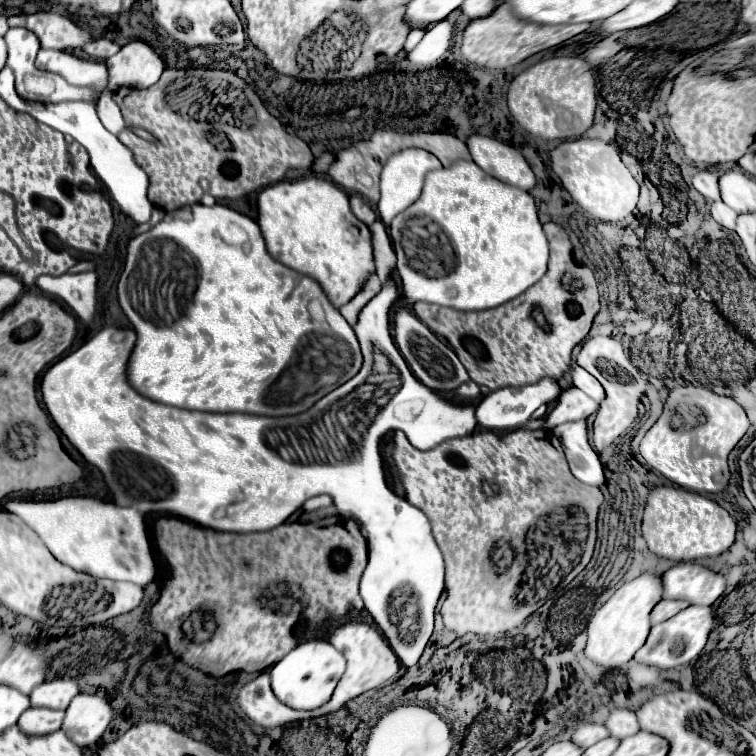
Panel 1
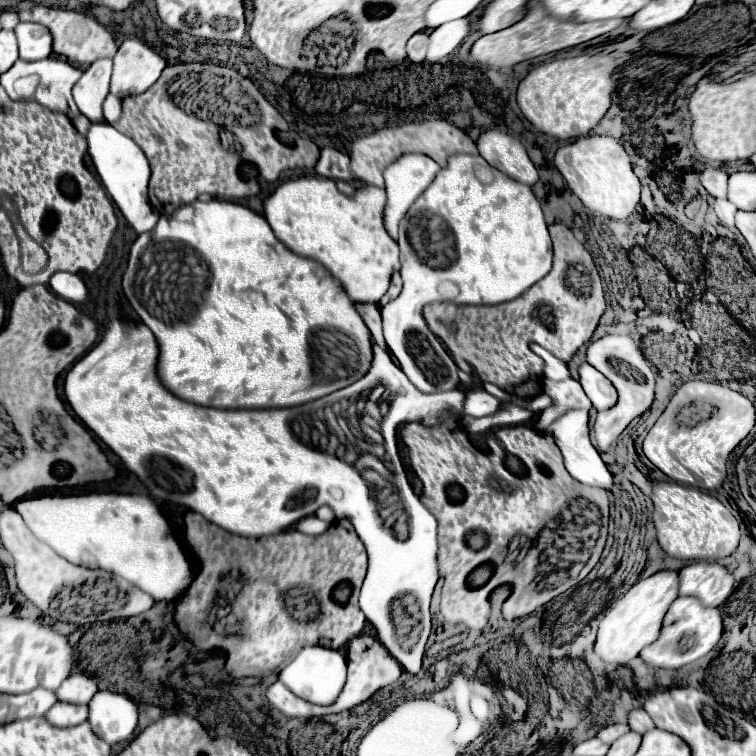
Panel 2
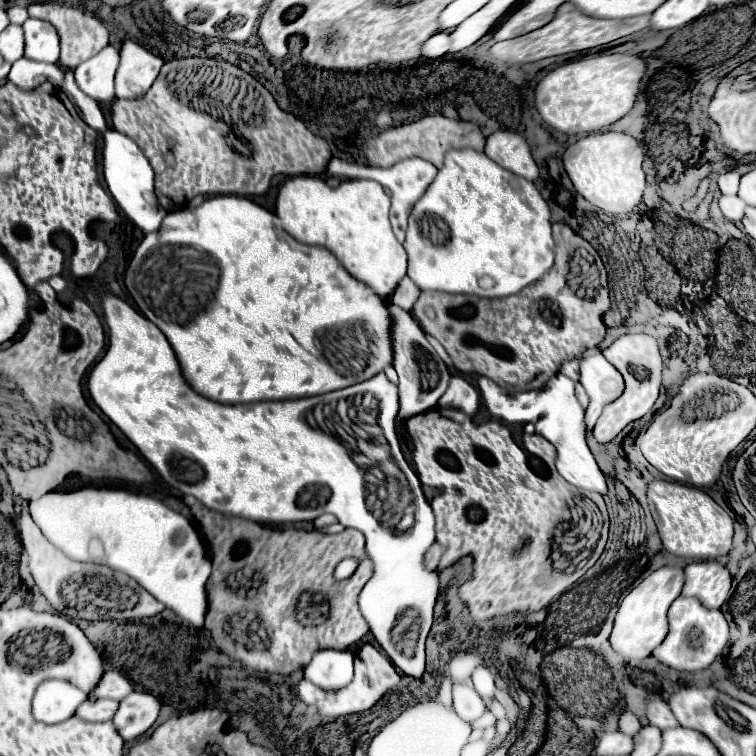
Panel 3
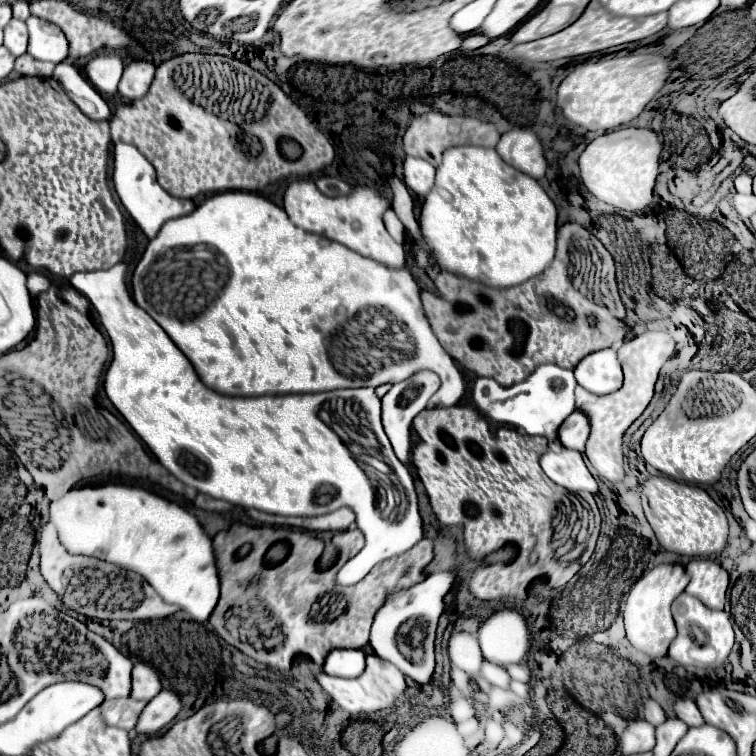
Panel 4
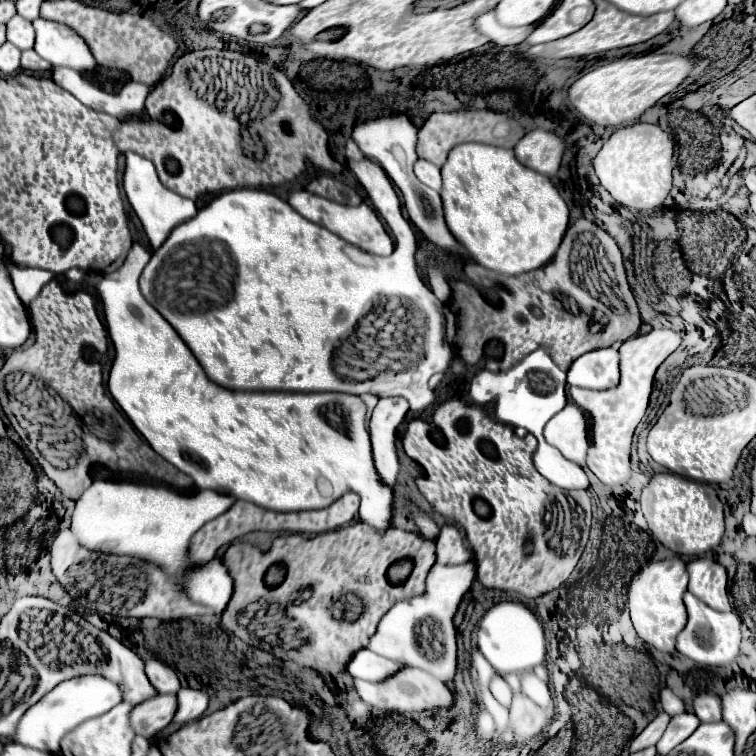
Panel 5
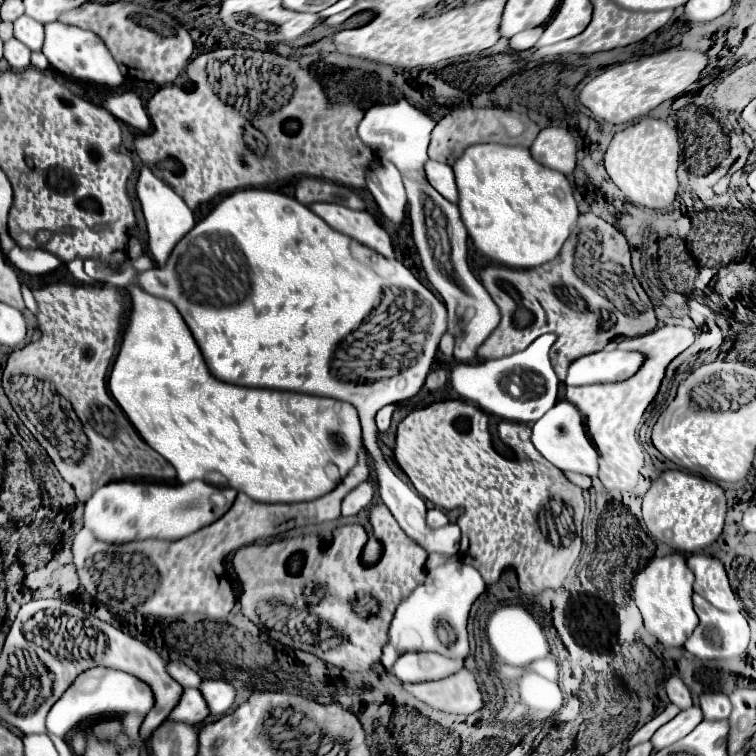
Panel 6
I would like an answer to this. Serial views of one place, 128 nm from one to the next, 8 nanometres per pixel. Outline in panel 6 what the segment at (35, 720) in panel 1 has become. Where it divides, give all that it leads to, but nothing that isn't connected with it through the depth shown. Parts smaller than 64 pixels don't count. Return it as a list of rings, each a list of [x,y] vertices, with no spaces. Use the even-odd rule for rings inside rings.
[[[186,688],[182,694],[180,704],[174,708],[168,720],[186,722],[186,724],[198,724],[210,716],[210,708],[198,688]]]

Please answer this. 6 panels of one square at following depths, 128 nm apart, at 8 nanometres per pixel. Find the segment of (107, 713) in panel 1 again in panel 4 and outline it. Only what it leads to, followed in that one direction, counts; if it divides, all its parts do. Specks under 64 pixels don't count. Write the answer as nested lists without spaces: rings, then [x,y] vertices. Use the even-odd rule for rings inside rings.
[[[164,690],[158,696],[154,696],[150,700],[150,704],[142,710],[138,724],[136,724],[136,732],[138,734],[154,734],[158,730],[162,730],[164,726],[172,724],[174,718],[180,714],[182,710],[182,700],[176,692]]]

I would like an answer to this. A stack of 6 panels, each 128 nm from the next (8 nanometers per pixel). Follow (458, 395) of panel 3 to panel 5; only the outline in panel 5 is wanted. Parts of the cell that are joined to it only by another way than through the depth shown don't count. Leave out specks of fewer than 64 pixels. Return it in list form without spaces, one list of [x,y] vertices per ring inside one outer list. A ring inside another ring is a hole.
[[[242,188],[242,190],[222,192],[206,208],[202,208],[192,220],[174,228],[172,234],[168,236],[168,240],[162,244],[162,248],[158,248],[152,254],[152,260],[144,268],[144,272],[140,276],[140,290],[146,296],[146,300],[150,300],[150,304],[154,304],[158,308],[158,312],[176,328],[176,332],[182,336],[182,340],[190,346],[190,350],[194,352],[194,356],[202,364],[206,376],[224,388],[230,388],[230,390],[284,390],[284,392],[344,392],[344,394],[356,394],[356,396],[374,394],[378,398],[404,396],[410,404],[410,410],[420,412],[434,402],[434,394],[428,388],[430,376],[436,372],[448,370],[450,360],[452,360],[452,352],[448,350],[448,344],[444,344],[444,332],[446,332],[444,304],[420,280],[418,270],[416,270],[416,262],[414,262],[414,252],[416,252],[416,238],[404,236],[404,238],[400,238],[400,244],[396,246],[396,250],[390,256],[370,256],[368,252],[358,250],[352,244],[348,244],[346,240],[342,240],[340,236],[332,234],[324,226],[306,220],[286,200],[282,200],[270,192],[264,192],[264,190]],[[400,284],[408,284],[404,288],[404,292],[400,292]],[[392,296],[398,296],[402,300],[412,300],[412,304],[420,310],[422,326],[418,326],[416,336],[390,338],[392,344],[382,346],[380,350],[378,350],[378,344],[366,342],[366,348],[370,346],[372,354],[364,354],[364,350],[362,352],[352,350],[356,346],[356,342],[348,342],[348,338],[352,336],[356,322],[360,322],[370,312],[370,308],[374,306],[376,300],[392,298]],[[422,330],[424,330],[424,336],[420,334]],[[440,332],[442,332],[442,336],[440,336]]]

